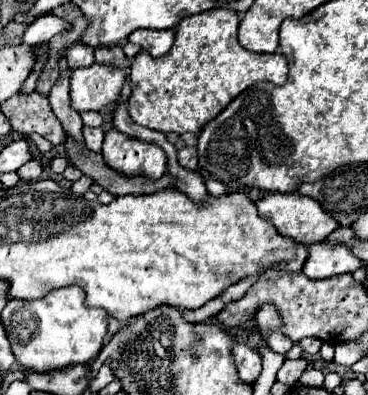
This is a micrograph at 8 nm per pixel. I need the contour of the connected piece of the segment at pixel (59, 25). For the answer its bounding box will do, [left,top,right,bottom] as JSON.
[24,16,70,44]

